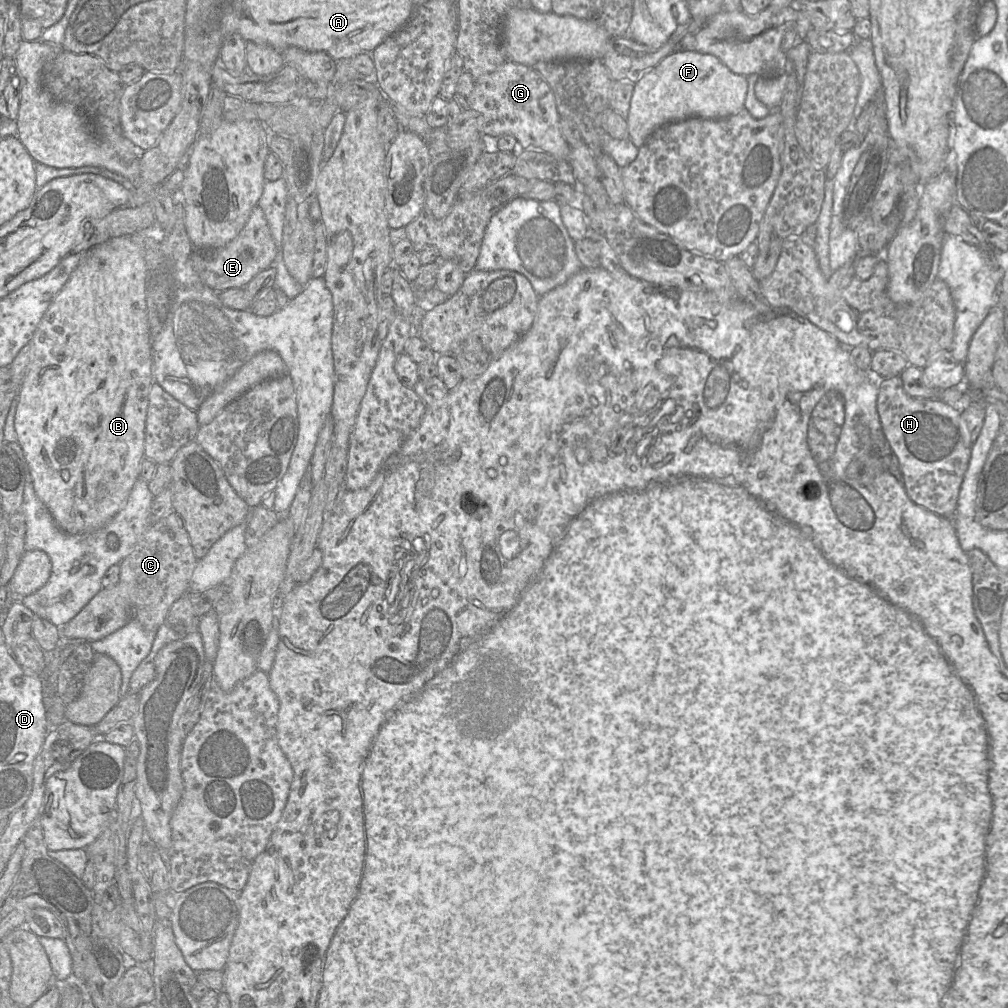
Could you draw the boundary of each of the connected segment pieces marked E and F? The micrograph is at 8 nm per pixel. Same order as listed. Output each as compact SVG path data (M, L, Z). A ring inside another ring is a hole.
M256 205L239 234L222 248L212 251L193 249L190 262L201 281L214 290L222 292L229 288L245 288L260 271L273 266L278 248L272 238L262 209Z
M676 49L635 82L627 117L629 139L639 148L657 128L667 123L691 117L728 117L744 108L747 90L747 77L731 72L717 57L696 50Z

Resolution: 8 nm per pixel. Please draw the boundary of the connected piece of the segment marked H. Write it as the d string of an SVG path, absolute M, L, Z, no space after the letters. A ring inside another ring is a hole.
M900 375L886 378L879 384L877 412L884 435L899 462L910 499L935 514L952 517L971 457L962 412L937 398L909 396Z

